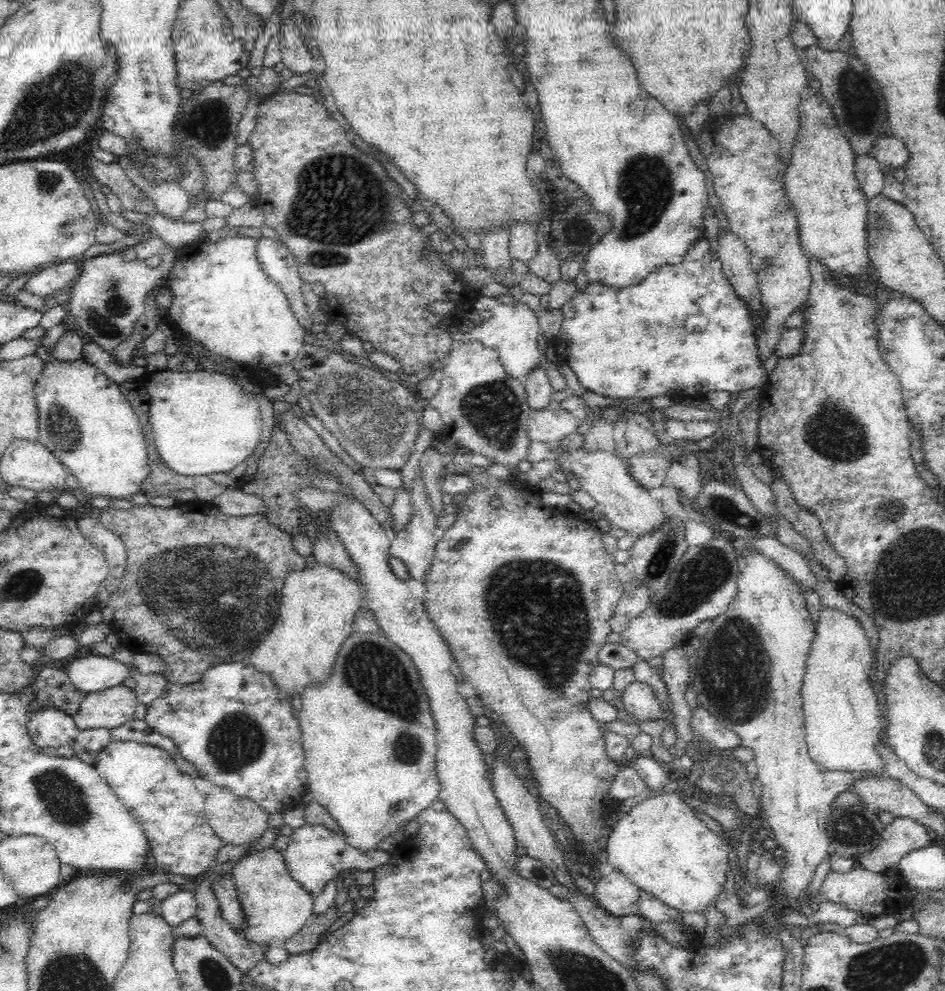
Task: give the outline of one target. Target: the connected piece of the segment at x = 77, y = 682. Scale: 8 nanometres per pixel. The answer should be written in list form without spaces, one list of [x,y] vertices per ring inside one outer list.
[[[103,655],[74,659],[67,670],[72,685],[85,694],[120,686],[126,679],[133,678],[128,666]]]

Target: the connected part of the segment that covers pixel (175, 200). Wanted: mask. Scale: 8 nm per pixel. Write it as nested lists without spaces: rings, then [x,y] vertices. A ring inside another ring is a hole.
[[[126,156],[118,157],[115,161],[120,164],[120,167],[137,188],[148,195],[148,199],[153,200],[157,213],[176,216],[176,212],[184,212],[184,204],[188,204],[191,197],[180,188],[178,182],[153,184],[142,178]]]

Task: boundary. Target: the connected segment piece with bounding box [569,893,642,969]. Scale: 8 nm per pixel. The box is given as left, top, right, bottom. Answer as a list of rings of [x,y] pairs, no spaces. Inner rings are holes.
[[[576,893],[569,899],[597,946],[624,969],[631,969],[633,962],[627,954],[627,946],[635,939],[642,918],[637,915],[612,916],[601,906],[594,908],[594,900],[593,896],[584,893]]]

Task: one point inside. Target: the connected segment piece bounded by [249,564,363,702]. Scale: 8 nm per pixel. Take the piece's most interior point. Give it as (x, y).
(318, 607)

